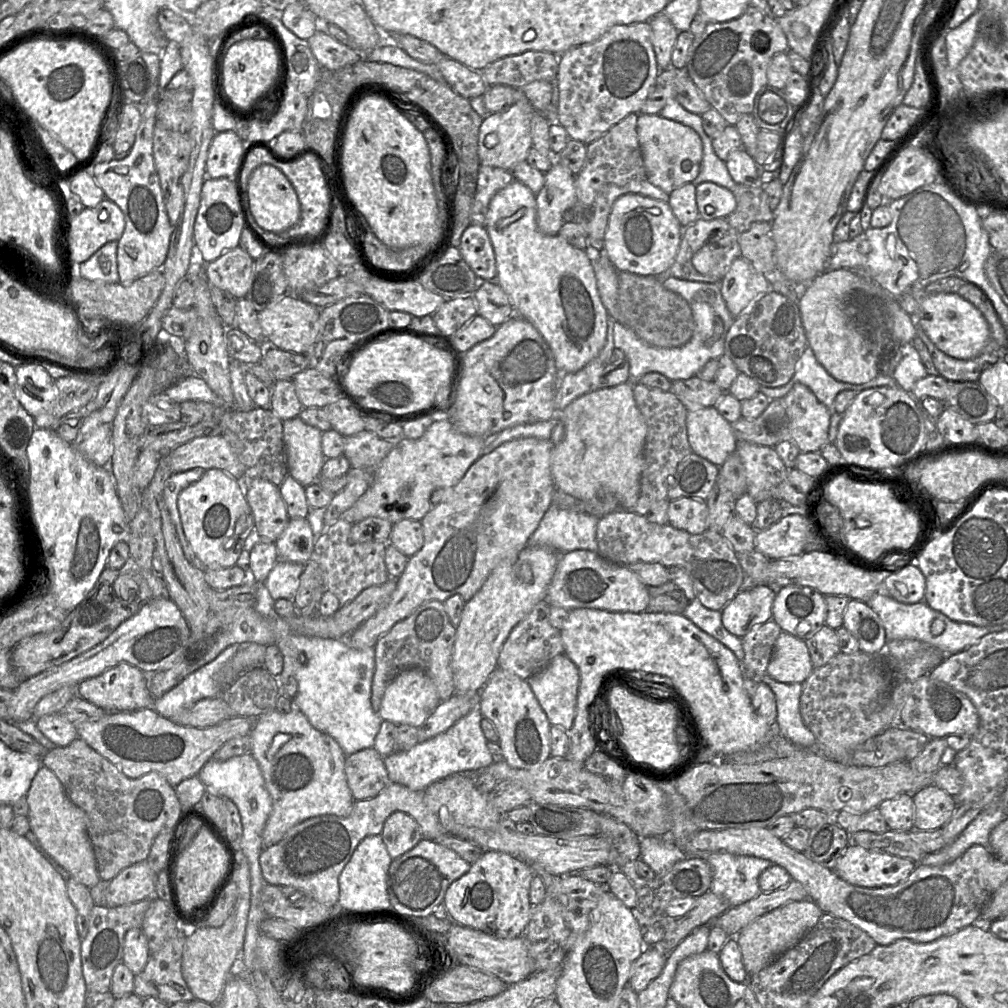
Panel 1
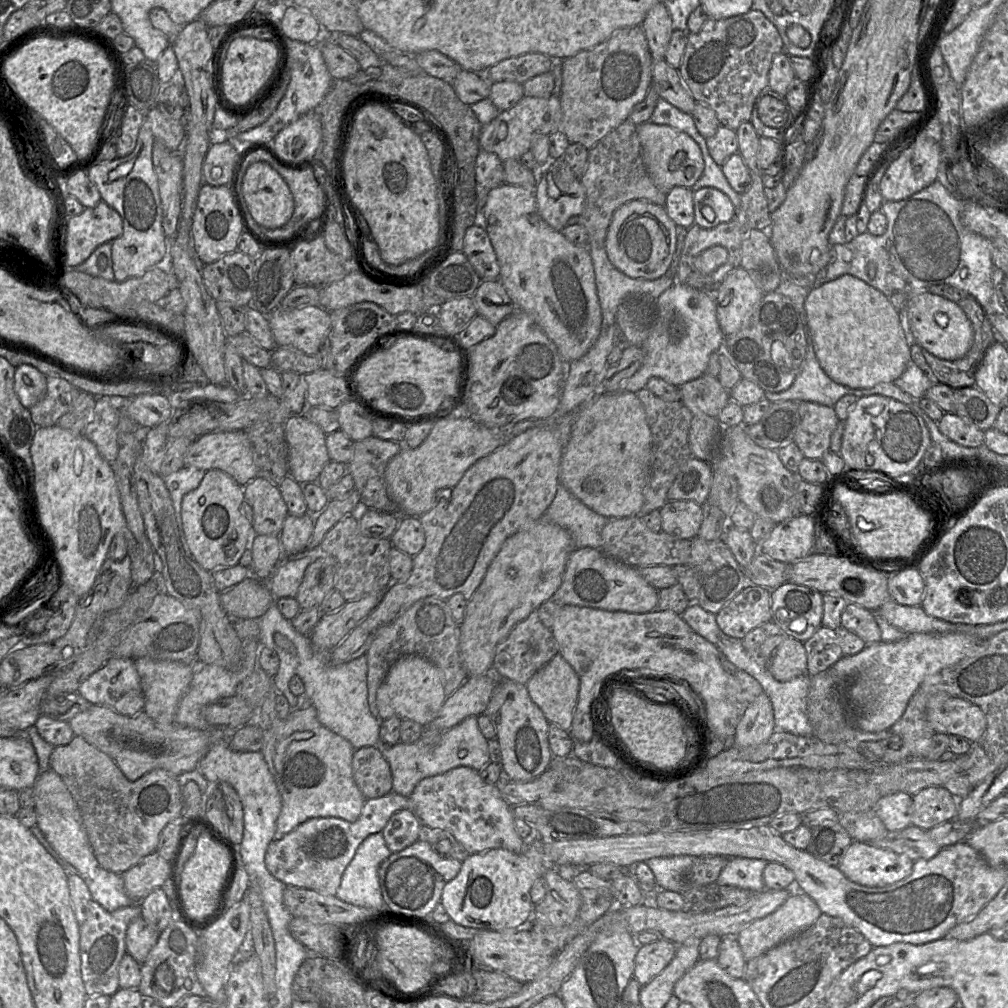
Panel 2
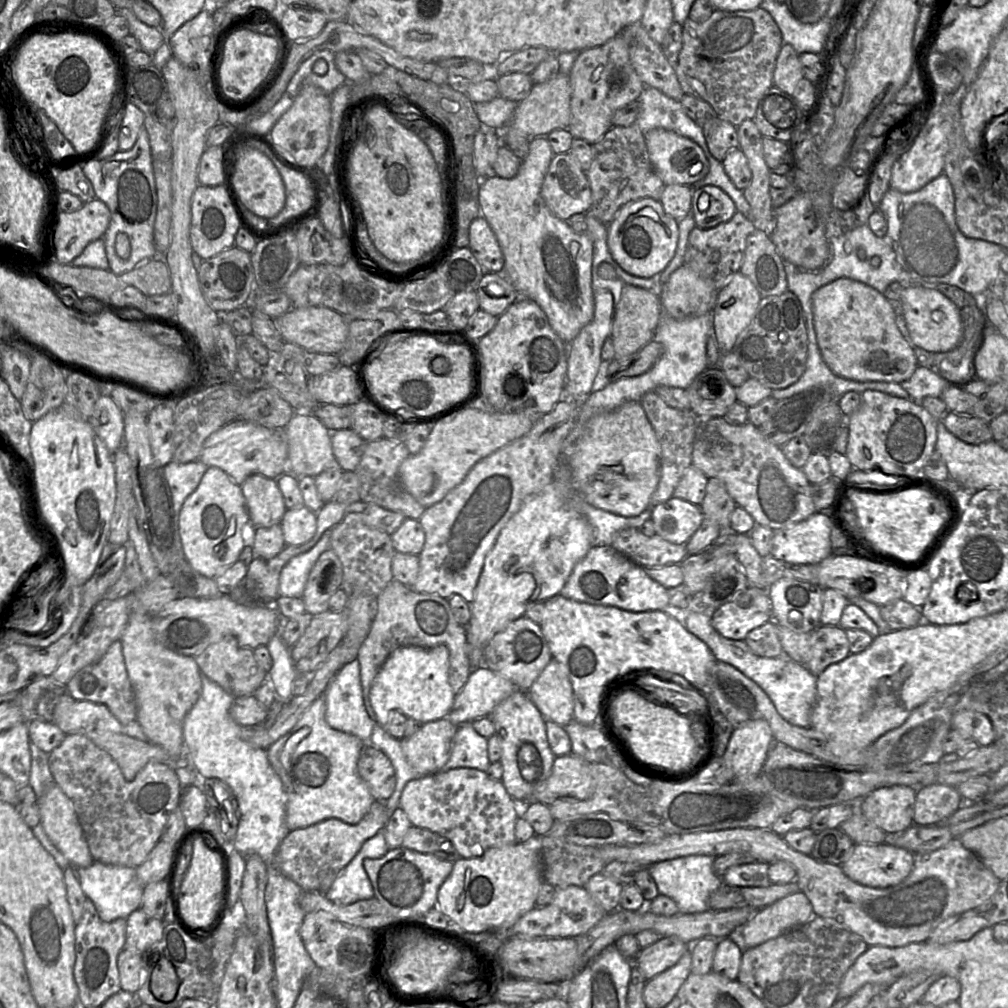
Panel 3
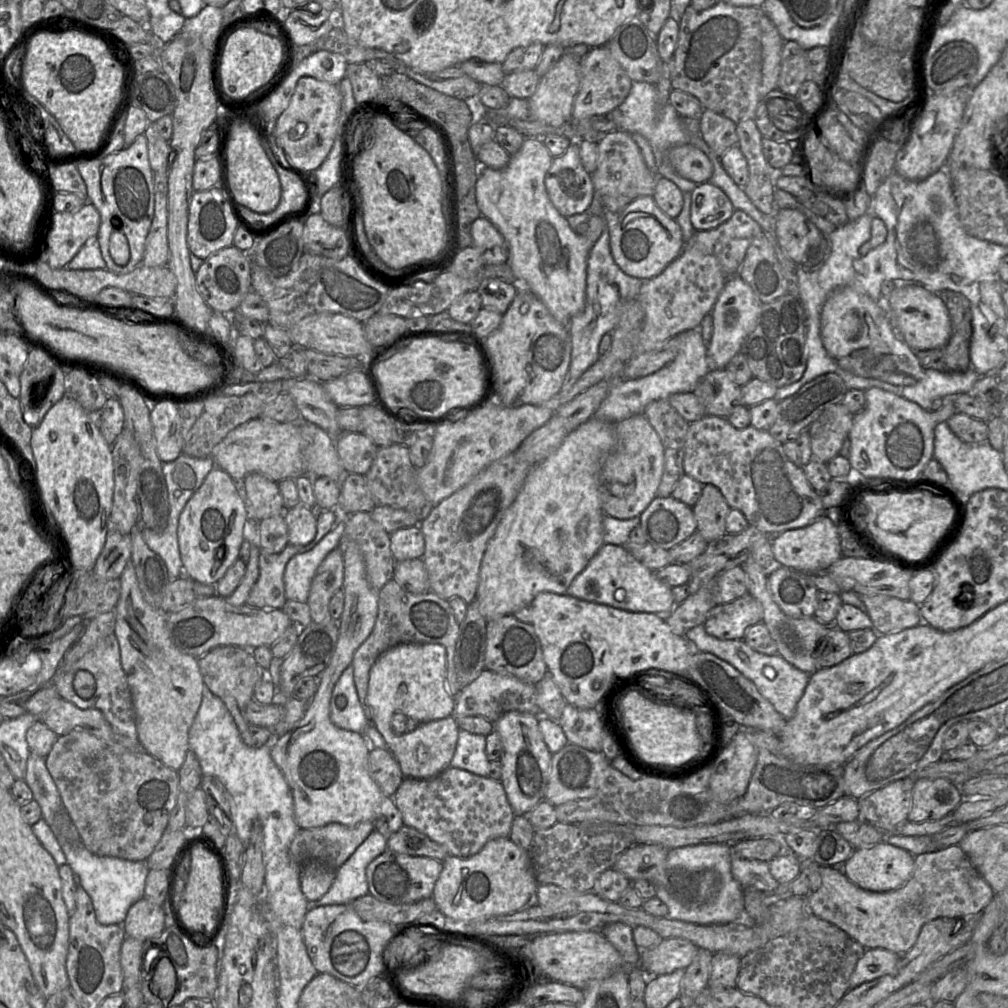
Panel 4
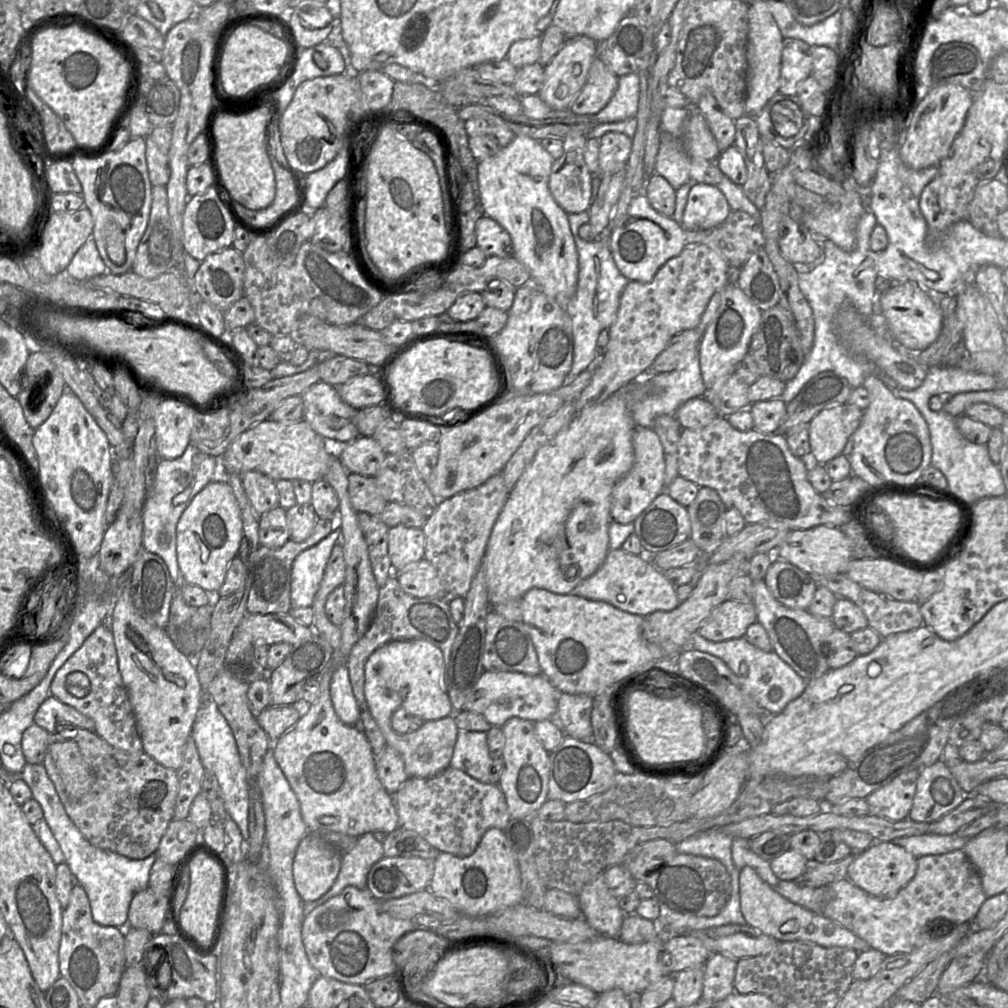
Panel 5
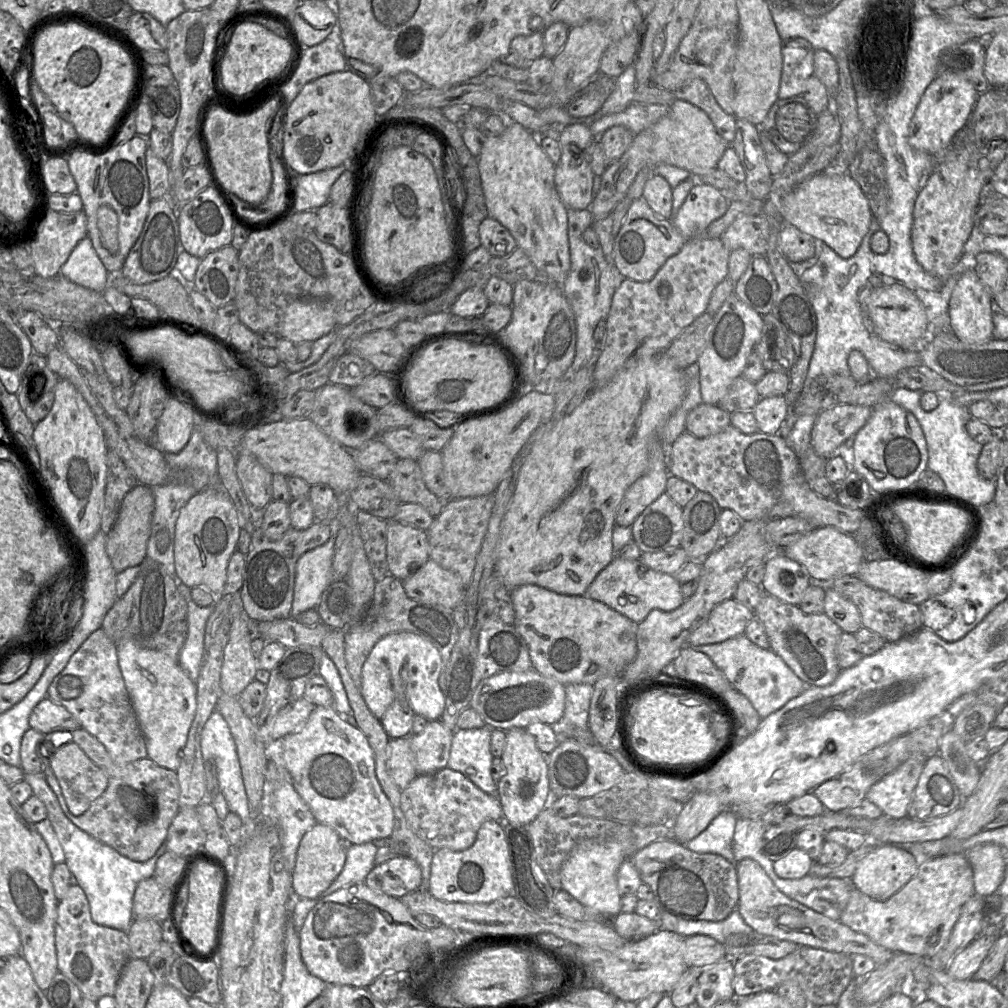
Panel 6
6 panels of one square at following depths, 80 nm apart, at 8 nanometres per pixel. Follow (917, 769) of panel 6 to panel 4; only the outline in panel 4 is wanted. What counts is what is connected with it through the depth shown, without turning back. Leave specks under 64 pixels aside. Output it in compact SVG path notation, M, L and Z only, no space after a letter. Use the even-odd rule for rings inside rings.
M905 777L859 798L860 819L884 833L894 832L908 820L914 783L912 777Z

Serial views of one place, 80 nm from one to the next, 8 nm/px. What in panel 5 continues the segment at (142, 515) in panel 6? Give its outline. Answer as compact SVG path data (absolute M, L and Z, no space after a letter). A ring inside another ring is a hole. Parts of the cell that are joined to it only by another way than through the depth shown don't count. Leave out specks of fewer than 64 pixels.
M117 511L115 520L105 529L99 549L102 570L118 577L131 568L142 547L142 514L124 515Z

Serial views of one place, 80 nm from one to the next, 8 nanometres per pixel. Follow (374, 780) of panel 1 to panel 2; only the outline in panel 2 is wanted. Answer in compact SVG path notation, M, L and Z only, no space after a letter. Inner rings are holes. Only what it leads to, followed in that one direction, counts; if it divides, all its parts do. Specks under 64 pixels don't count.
M375 746L356 749L352 758L353 778L366 799L375 799L392 792L389 763Z

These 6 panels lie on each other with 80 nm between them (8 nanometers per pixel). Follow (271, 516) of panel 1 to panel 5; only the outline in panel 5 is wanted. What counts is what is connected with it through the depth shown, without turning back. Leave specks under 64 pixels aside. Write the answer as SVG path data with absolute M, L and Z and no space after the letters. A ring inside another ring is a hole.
M246 471L240 475L241 482L253 510L258 515L279 506L276 481L259 471Z

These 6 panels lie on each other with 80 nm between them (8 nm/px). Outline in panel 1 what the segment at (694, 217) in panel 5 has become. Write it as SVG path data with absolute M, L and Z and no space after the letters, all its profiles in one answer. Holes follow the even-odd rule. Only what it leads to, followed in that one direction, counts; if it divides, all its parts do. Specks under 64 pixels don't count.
M713 182L696 186L696 203L701 219L726 218L736 208L735 195L727 188Z

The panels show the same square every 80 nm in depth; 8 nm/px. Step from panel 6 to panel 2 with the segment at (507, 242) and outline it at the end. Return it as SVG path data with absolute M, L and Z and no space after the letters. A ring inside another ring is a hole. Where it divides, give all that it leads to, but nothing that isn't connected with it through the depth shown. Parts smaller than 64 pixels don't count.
M483 209L477 211L476 223L466 230L463 253L482 280L497 280L500 267L488 233Z

